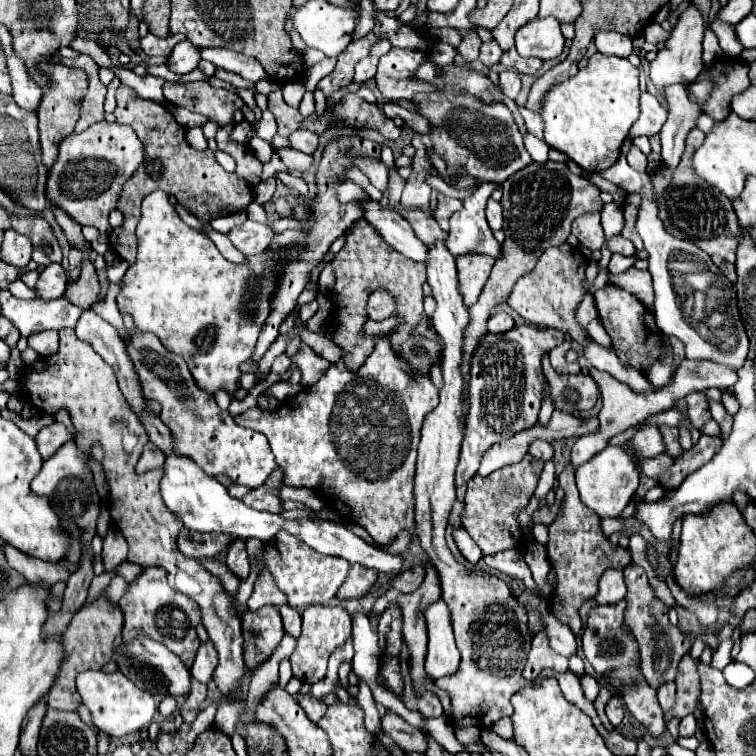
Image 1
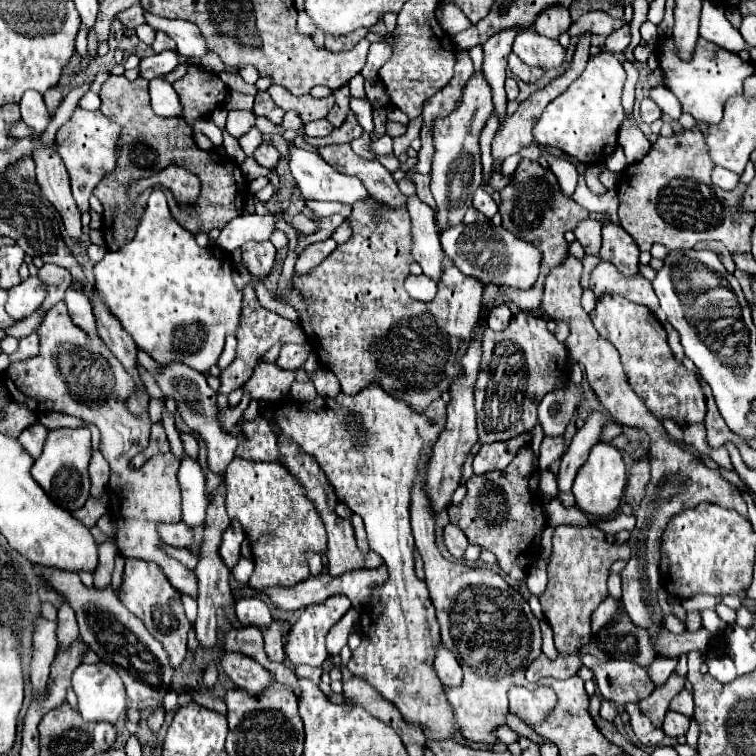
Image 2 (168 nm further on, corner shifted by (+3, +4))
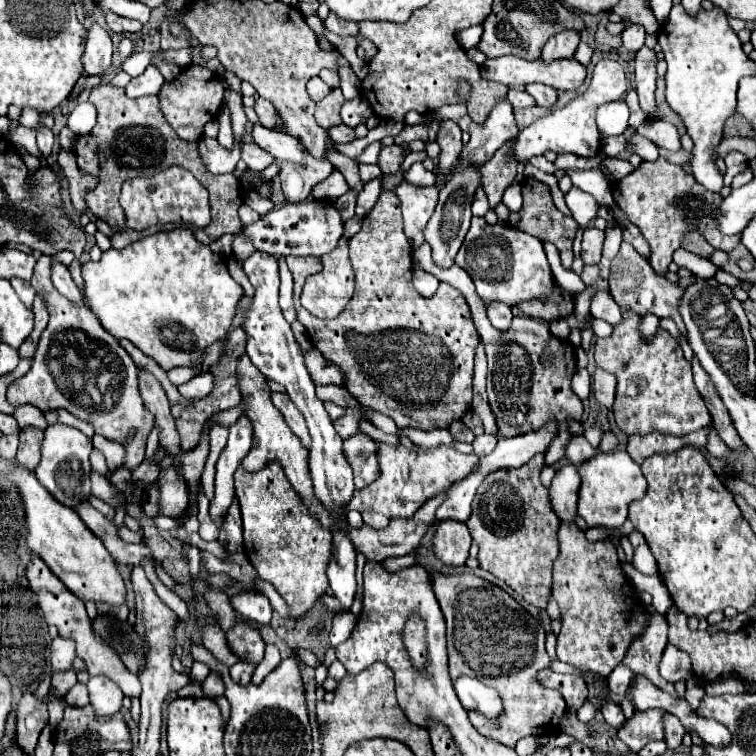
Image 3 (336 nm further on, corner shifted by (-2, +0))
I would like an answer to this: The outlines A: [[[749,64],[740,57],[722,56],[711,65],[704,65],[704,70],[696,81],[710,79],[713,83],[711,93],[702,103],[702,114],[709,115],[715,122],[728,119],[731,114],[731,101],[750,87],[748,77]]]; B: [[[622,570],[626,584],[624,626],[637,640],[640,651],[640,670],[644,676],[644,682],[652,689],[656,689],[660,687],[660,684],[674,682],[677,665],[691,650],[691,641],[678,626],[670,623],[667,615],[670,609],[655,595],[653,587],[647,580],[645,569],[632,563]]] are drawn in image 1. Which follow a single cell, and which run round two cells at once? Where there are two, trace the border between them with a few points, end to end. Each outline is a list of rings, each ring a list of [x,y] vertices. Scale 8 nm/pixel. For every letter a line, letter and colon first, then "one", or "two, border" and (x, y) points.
A: one
B: one

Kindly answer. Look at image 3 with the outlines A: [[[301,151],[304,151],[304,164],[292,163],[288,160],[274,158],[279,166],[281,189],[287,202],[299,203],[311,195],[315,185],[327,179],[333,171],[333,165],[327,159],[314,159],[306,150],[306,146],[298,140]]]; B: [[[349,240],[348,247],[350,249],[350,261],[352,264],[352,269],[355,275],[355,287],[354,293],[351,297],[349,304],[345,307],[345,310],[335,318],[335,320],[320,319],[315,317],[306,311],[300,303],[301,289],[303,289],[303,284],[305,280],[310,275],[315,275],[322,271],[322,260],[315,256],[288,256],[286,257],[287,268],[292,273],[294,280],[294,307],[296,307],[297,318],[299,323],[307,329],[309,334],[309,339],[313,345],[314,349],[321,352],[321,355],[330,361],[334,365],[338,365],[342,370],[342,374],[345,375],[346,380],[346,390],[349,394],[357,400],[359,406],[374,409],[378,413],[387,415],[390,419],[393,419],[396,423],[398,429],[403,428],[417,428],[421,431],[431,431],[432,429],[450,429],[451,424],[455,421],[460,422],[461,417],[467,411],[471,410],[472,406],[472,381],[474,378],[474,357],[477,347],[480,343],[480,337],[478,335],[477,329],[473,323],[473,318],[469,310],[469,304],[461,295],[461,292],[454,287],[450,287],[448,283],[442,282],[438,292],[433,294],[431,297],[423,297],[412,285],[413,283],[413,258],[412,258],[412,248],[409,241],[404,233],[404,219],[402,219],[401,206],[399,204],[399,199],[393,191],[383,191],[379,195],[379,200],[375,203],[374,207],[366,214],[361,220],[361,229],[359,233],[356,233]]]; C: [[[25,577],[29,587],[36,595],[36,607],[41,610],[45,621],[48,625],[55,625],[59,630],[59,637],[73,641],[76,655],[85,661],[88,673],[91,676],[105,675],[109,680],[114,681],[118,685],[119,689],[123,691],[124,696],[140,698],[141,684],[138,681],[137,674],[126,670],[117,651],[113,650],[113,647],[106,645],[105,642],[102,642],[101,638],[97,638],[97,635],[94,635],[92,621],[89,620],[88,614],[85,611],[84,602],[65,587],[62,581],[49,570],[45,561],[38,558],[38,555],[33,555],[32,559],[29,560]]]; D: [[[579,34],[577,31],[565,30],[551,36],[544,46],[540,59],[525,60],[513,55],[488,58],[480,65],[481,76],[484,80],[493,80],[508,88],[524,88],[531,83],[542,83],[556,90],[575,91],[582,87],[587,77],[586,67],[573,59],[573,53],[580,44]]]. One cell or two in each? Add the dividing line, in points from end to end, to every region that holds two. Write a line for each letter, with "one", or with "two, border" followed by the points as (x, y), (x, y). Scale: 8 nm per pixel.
A: one
B: one
C: one
D: two, border (572, 58), (559, 58), (548, 63), (540, 59)

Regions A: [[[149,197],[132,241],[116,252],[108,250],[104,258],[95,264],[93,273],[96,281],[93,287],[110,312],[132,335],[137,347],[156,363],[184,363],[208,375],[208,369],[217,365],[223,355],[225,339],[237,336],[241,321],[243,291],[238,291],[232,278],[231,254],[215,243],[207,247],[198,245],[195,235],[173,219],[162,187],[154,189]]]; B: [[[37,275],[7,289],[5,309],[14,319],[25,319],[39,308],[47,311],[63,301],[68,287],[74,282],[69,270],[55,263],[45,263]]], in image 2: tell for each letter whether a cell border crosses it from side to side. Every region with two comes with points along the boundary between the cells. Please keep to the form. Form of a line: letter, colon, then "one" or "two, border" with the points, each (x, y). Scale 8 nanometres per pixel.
A: one
B: two, border (38, 274), (46, 285), (46, 295), (41, 303), (41, 307)

